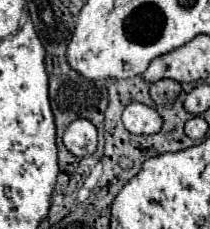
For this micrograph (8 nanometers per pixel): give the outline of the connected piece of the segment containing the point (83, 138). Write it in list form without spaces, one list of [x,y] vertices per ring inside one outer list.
[[[88,119],[72,121],[64,131],[64,145],[76,157],[86,157],[96,151],[98,131]]]

